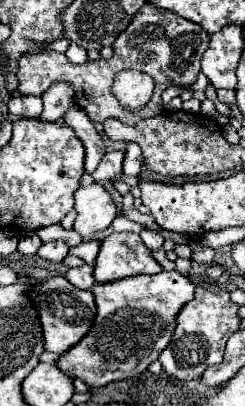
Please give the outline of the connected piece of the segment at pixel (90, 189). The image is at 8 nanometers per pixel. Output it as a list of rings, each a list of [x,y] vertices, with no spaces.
[[[93,182],[91,186],[79,186],[75,192],[75,230],[85,238],[97,230],[111,226],[117,216],[117,206],[103,184]]]

